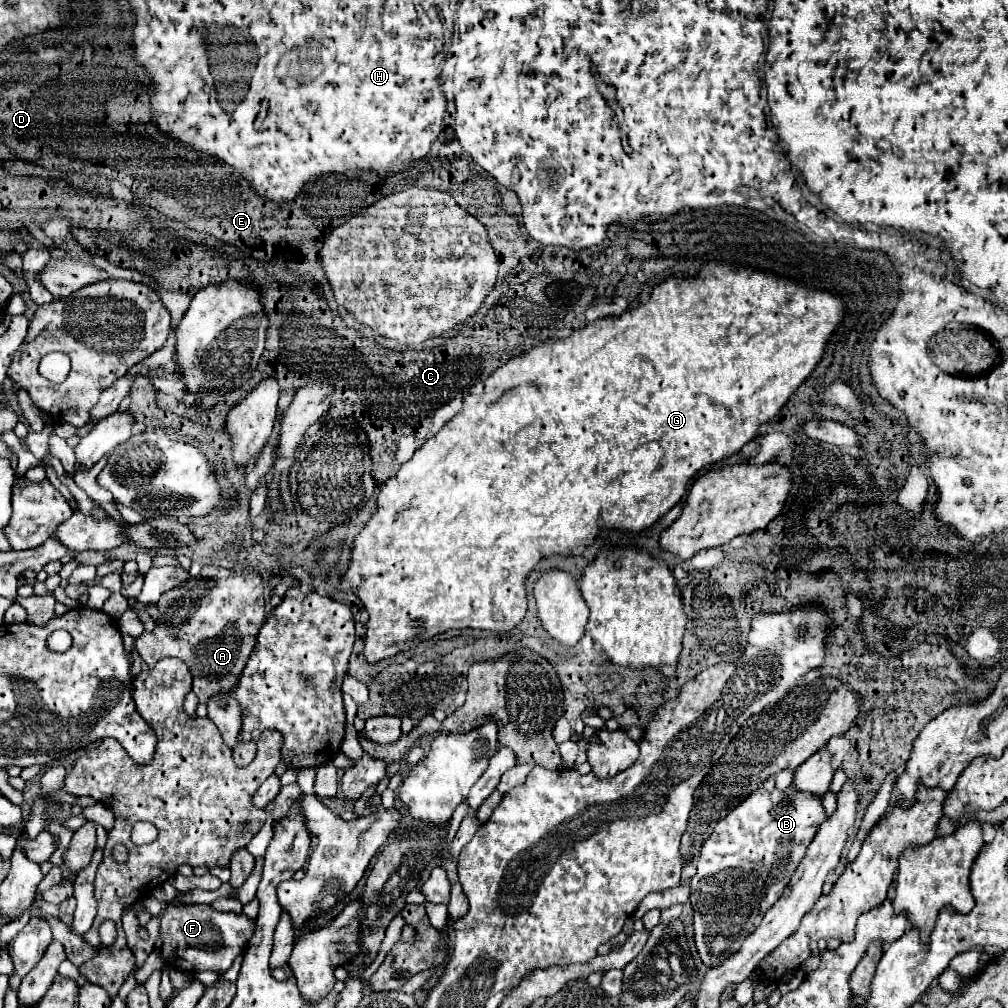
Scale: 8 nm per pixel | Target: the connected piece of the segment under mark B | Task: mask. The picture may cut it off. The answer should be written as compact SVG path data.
M760 787L750 797L746 797L736 809L732 809L724 819L716 823L712 835L702 843L702 853L696 863L698 873L690 879L692 885L690 903L694 909L696 947L706 967L720 965L724 957L736 953L736 949L740 949L742 941L752 933L752 929L760 925L764 913L778 901L792 873L802 863L806 849L812 843L812 837L816 835L824 819L826 819L826 811L818 795L804 793L796 787L788 787L784 791L780 789L766 791L764 787Z

